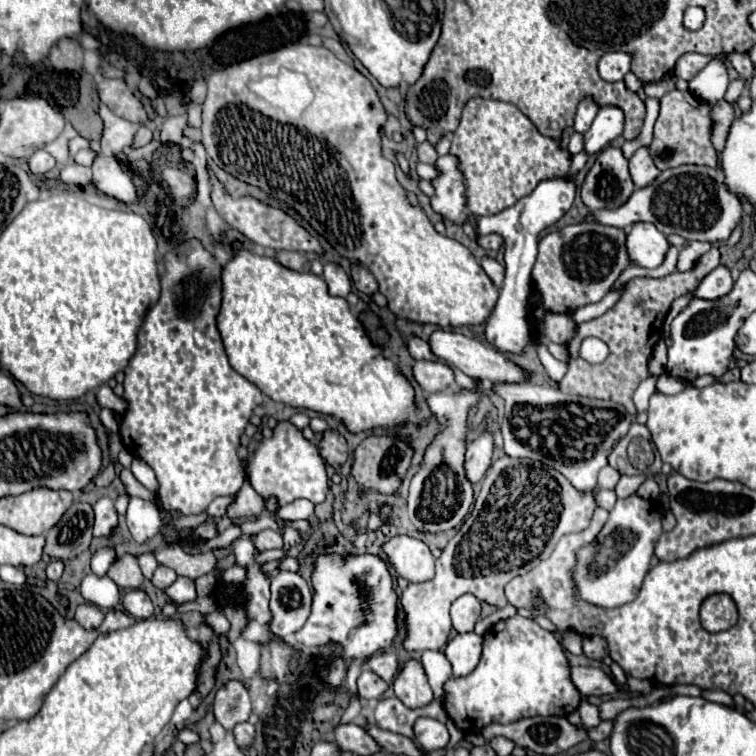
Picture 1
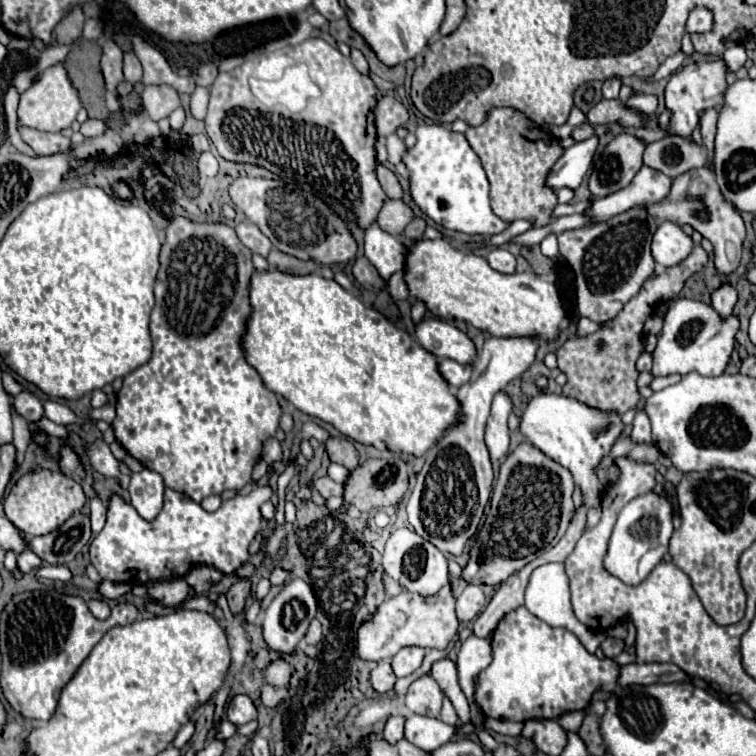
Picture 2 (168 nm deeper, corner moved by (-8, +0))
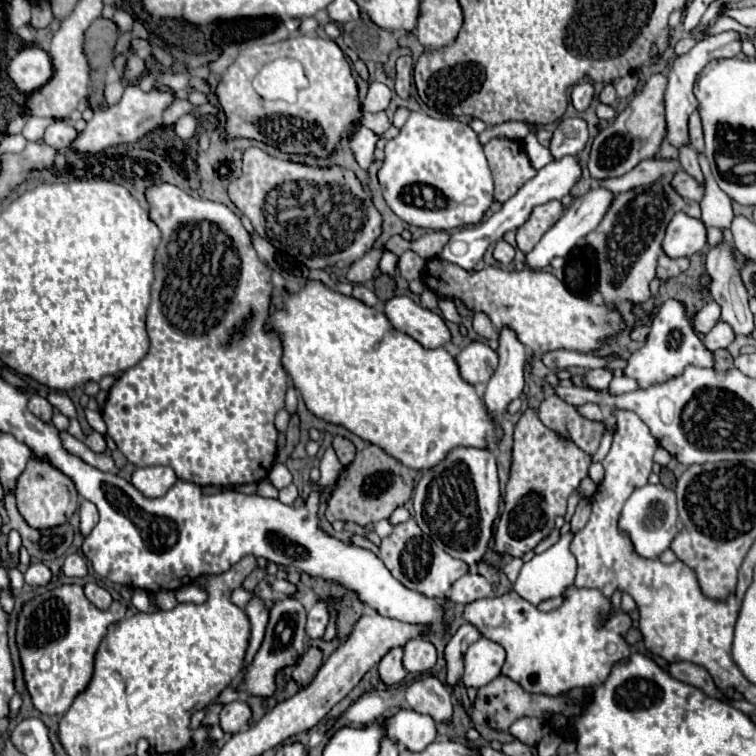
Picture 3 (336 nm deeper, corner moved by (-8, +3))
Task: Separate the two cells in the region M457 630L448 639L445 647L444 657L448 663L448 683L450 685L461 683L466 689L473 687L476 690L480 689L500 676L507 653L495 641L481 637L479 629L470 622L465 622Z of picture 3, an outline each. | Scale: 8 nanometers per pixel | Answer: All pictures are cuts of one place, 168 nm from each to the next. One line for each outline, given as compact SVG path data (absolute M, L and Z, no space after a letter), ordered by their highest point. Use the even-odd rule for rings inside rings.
M465 622L459 629L448 639L444 657L448 663L448 683L456 685L461 682L463 675L463 655L466 649L480 639L480 631L476 625Z
M486 637L472 643L463 655L463 675L461 684L466 689L480 689L501 674L507 653L504 649Z

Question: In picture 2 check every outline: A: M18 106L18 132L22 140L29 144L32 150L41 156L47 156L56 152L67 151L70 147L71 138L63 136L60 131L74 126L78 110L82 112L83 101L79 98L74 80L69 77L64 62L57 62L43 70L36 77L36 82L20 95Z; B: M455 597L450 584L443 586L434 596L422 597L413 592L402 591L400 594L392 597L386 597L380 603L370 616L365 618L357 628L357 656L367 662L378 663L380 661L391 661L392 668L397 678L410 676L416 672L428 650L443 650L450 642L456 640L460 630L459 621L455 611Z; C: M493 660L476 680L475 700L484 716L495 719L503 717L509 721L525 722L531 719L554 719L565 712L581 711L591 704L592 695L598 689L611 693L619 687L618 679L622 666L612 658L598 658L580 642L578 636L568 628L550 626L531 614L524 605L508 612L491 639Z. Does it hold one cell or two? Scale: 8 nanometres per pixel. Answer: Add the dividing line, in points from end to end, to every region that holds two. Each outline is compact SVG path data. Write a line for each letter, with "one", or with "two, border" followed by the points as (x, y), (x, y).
A: two, border (19, 125), (22, 124), (36, 129), (51, 130), (59, 133)
B: two, border (427, 650), (417, 645), (407, 645), (402, 647), (391, 660)
C: one

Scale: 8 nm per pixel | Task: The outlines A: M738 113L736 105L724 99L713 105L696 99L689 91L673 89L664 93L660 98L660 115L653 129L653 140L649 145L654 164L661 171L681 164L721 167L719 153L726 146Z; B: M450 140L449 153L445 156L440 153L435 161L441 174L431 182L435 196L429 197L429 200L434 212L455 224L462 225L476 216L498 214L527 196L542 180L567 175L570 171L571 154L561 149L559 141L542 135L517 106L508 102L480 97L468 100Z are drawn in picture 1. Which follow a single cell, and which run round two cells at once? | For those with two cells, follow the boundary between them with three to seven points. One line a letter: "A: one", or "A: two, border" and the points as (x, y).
A: two, border (713, 105), (711, 110), (711, 142), (718, 153)
B: two, border (449, 153), (459, 163), (458, 169), (464, 187), (465, 205), (472, 217)

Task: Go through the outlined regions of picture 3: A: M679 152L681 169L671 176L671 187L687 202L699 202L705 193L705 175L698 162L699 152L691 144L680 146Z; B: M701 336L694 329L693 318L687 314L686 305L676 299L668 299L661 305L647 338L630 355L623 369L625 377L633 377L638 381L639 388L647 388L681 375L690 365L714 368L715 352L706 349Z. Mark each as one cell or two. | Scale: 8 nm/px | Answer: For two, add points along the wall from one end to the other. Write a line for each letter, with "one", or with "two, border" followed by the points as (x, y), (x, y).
A: two, border (681, 169), (693, 177), (704, 186)
B: one

